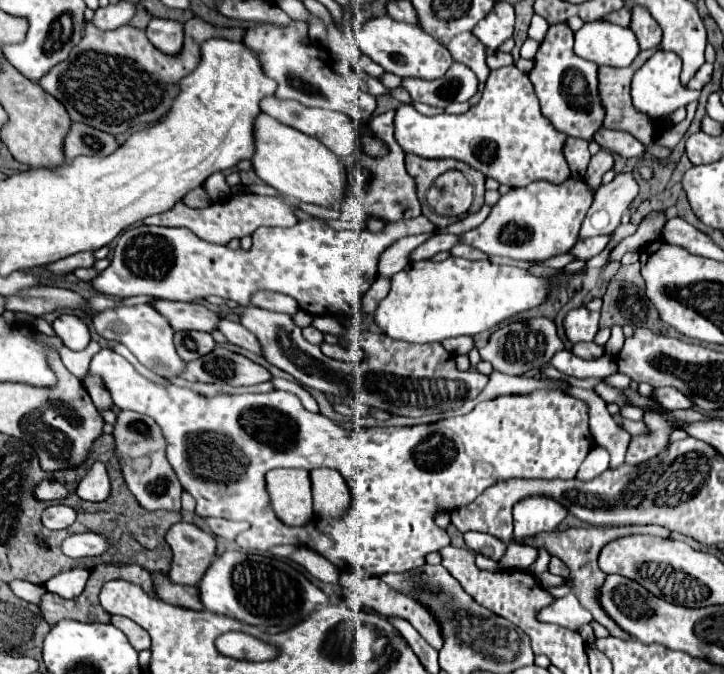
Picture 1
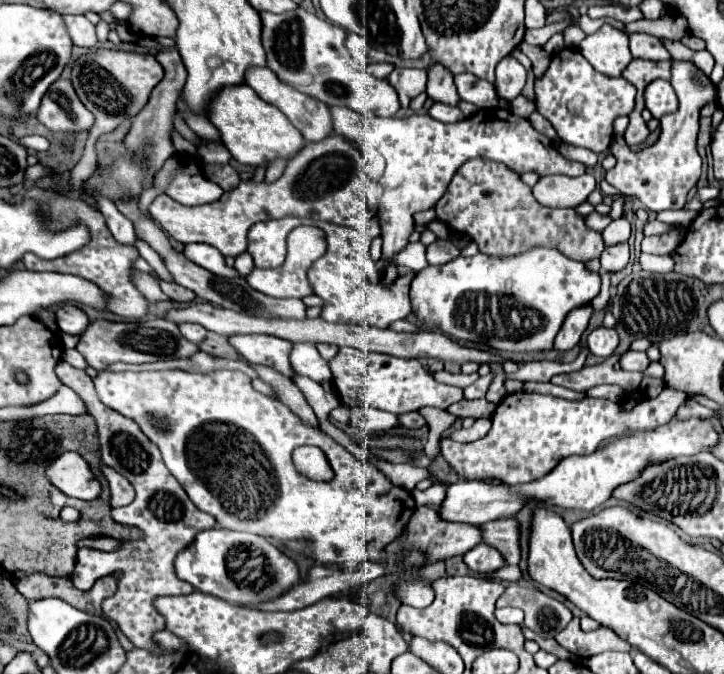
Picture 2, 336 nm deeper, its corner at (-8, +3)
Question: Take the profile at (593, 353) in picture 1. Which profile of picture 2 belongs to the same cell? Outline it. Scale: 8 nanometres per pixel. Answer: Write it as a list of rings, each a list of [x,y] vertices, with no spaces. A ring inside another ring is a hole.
[[[629,350],[629,352],[625,352],[625,354],[621,356],[621,368],[623,368],[623,370],[645,372],[645,370],[649,368],[649,364],[651,364],[651,360],[647,358],[645,352],[633,352],[633,350]]]

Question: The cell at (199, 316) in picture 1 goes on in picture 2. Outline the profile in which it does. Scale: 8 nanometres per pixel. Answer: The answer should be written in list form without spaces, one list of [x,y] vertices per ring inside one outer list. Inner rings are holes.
[[[243,334],[229,338],[229,344],[251,364],[271,366],[283,376],[293,380],[293,370],[289,364],[289,354],[293,350],[291,342],[265,334]]]

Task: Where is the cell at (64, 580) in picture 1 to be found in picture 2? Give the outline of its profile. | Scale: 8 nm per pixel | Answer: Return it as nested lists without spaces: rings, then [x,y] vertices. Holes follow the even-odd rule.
[[[61,360],[55,366],[57,378],[69,386],[83,402],[87,412],[95,418],[97,424],[97,438],[99,438],[99,452],[101,452],[101,472],[109,482],[111,490],[111,518],[123,526],[133,526],[141,530],[141,536],[137,540],[123,540],[121,546],[113,552],[97,552],[81,548],[77,552],[75,570],[71,576],[71,582],[77,590],[91,590],[91,586],[105,576],[111,576],[115,572],[121,572],[121,584],[117,586],[117,592],[103,600],[103,612],[109,616],[119,630],[137,646],[157,652],[157,646],[153,642],[153,632],[163,630],[165,622],[161,614],[157,614],[153,606],[153,598],[157,596],[181,596],[191,594],[193,586],[181,582],[175,576],[173,560],[179,550],[189,546],[193,538],[201,530],[209,530],[215,526],[215,518],[197,510],[193,502],[189,502],[189,496],[179,486],[179,482],[169,474],[161,460],[159,448],[139,430],[139,426],[117,414],[115,410],[109,410],[103,406],[95,394],[95,386],[91,378],[85,374],[85,370],[77,370],[65,360]],[[107,464],[107,466],[105,466]],[[111,466],[111,468],[109,468]],[[117,470],[117,472],[115,472]],[[123,476],[133,484],[129,484]],[[135,488],[135,490],[133,490]],[[137,492],[137,496],[135,496]],[[135,498],[135,500],[133,500]],[[129,504],[129,506],[127,506]],[[125,506],[125,508],[117,508]]]

